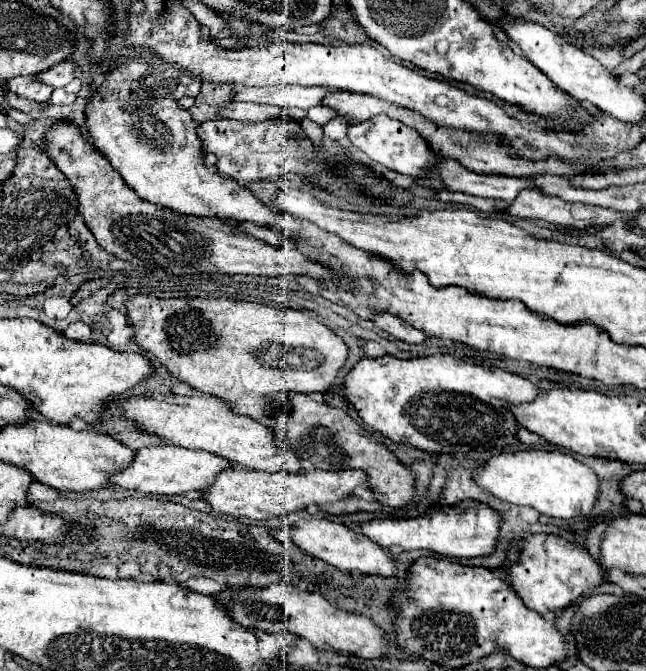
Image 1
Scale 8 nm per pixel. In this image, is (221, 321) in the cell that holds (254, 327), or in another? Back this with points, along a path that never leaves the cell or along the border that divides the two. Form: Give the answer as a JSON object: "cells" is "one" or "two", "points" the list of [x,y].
{"cells":"one","points":[[249,327]]}

